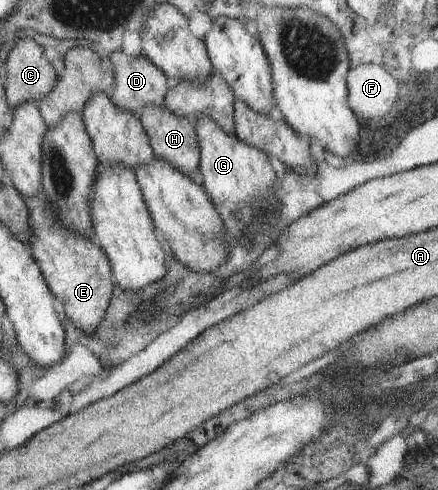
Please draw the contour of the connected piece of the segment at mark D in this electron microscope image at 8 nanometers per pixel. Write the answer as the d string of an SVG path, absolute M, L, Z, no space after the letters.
M123 50L114 51L109 58L115 71L113 72L114 85L107 95L116 107L122 107L122 109L134 113L136 119L139 119L142 106L156 105L156 107L160 107L160 105L164 105L164 97L170 89L171 81L150 59L144 55L138 55L138 59L132 59Z

